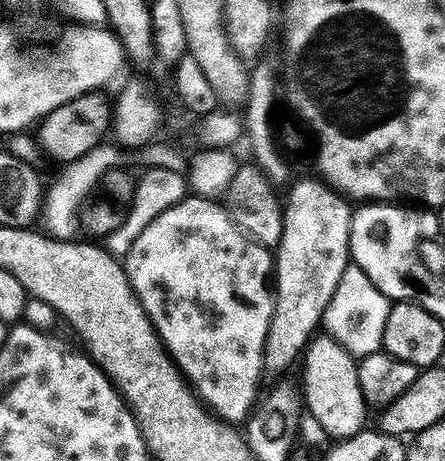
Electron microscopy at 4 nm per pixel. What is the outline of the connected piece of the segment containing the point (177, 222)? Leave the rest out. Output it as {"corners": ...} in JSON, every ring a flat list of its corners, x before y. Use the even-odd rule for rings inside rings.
{"corners":[[189,196,169,211,163,212,161,216,155,219,150,227,147,227,143,234,139,236,138,240,135,241,134,247,131,248,129,256,124,259,123,265,126,276,130,280,131,288,137,294,137,298,141,301,147,316,157,329,158,336,161,338,166,352,170,358,173,359,182,377,192,387,193,393,197,395,201,402,203,402,221,422,228,423,234,428,247,423,263,394,263,391,261,392,261,377,266,377,267,374,265,368,265,349,267,348,269,329,273,323,273,311,275,309,275,290,271,285,271,279,275,274,274,255,270,253,266,247,253,241,253,239,237,225,237,221,233,219,232,213,230,213,220,201]]}

